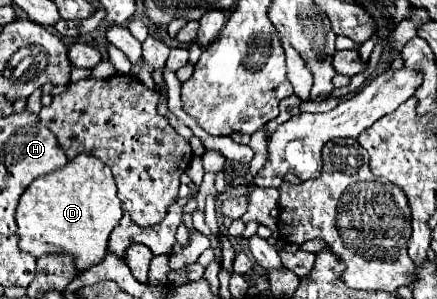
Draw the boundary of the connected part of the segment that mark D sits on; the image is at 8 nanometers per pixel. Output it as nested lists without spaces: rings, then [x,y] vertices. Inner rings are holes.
[[[78,155],[72,161],[68,161],[62,169],[38,177],[20,197],[18,209],[16,209],[16,223],[18,223],[18,247],[32,257],[42,257],[42,255],[52,255],[52,253],[62,253],[62,255],[72,255],[74,265],[78,271],[86,271],[92,265],[98,265],[106,251],[108,251],[108,237],[112,229],[118,225],[122,219],[122,201],[116,195],[116,183],[110,173],[110,169],[96,159],[94,155]]]

